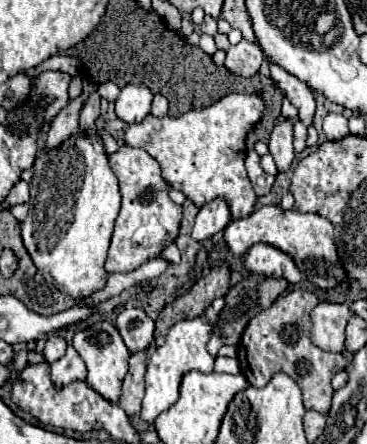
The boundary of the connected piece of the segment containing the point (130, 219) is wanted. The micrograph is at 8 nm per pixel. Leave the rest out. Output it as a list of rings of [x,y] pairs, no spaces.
[[[123,144],[115,154],[109,154],[109,164],[119,180],[121,210],[115,220],[115,232],[105,260],[105,270],[107,274],[131,272],[143,262],[157,258],[163,248],[177,238],[183,208],[169,198],[167,182],[161,176],[159,162],[145,150]]]

